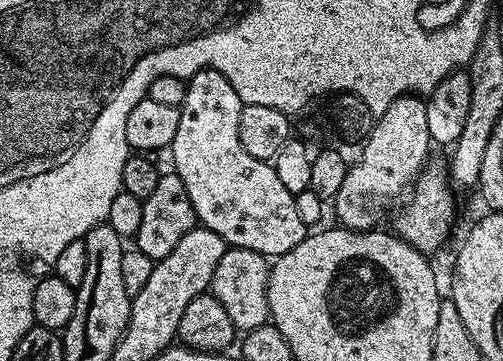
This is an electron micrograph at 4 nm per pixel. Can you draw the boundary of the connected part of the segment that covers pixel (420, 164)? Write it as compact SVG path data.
M405 96L394 100L386 112L375 119L363 143L360 159L349 165L346 180L334 199L336 218L346 230L370 230L381 225L384 198L392 202L396 194L403 195L415 183L416 177L429 161L428 146L433 145L430 127L426 125L427 101L420 96Z

